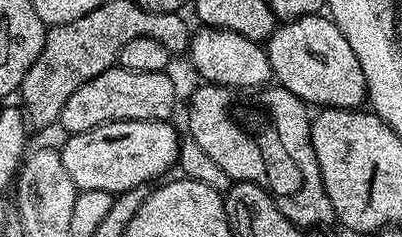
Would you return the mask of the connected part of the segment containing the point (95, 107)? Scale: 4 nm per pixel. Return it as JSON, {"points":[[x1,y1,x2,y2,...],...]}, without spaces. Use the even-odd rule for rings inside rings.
{"points":[[119,64,112,70,95,76,95,80,87,80,74,92,71,100,63,104,63,112,59,126,65,129,66,135,87,132,96,126,108,122,126,122,127,120,155,120,156,122,170,121,174,116,173,109,177,106,177,86,173,83,172,73,131,72,124,70]]}

